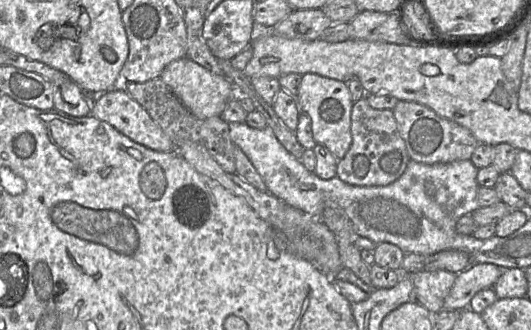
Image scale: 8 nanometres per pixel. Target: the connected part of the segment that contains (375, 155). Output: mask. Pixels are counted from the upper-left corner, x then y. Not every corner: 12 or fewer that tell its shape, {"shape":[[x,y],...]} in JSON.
{"shape":[[362,97],[337,164],[350,185],[387,186],[410,157],[392,110]]}

